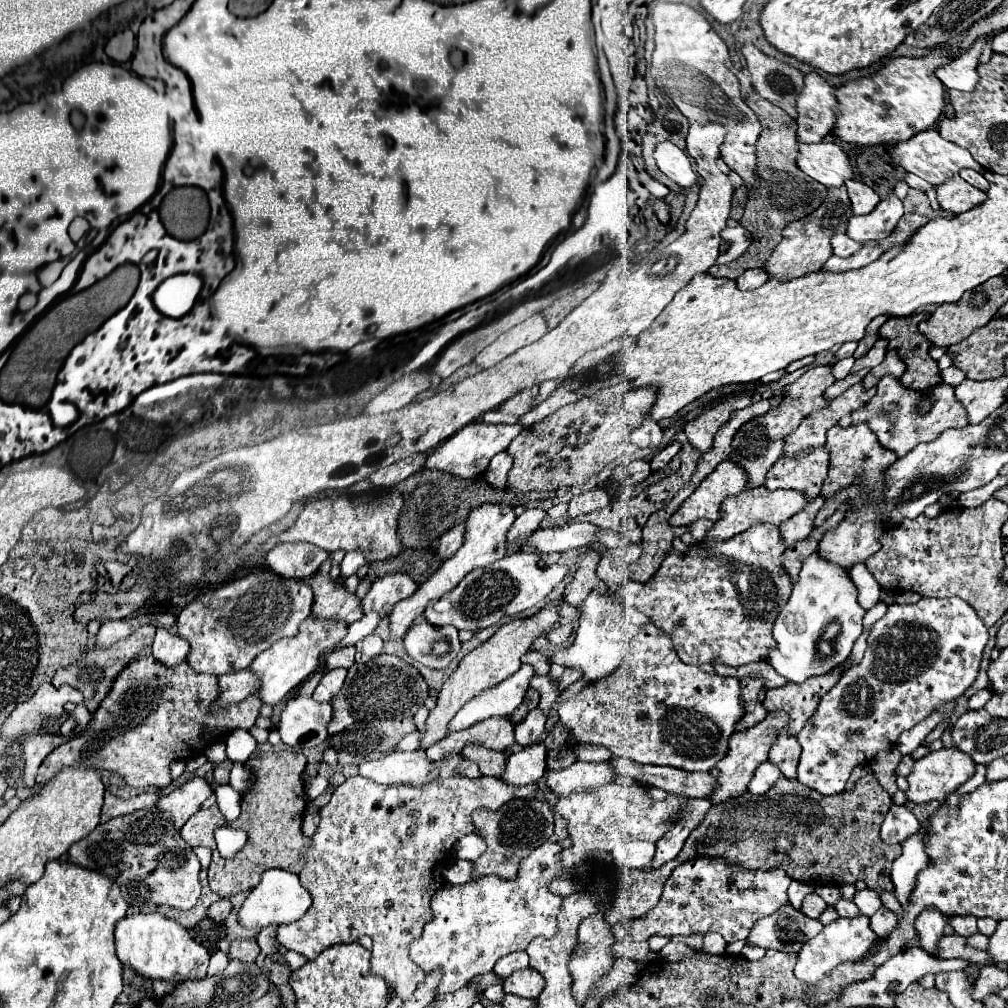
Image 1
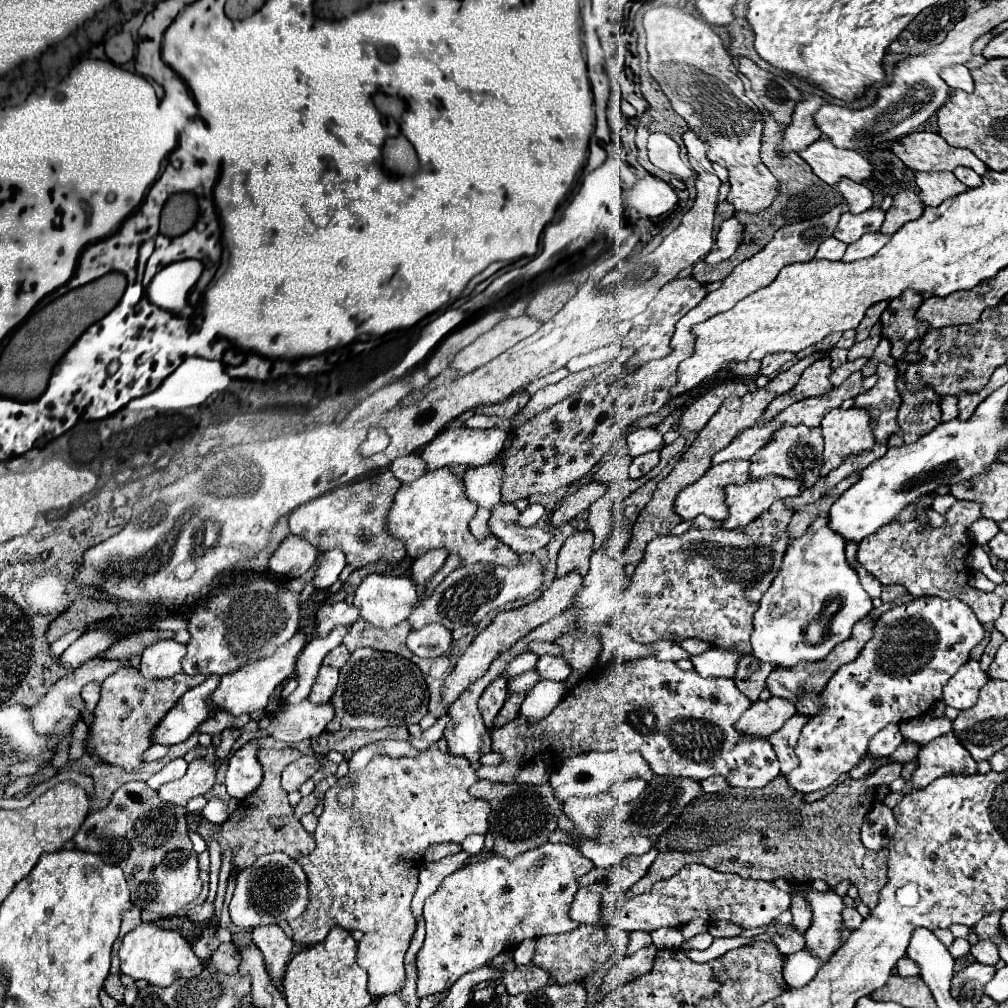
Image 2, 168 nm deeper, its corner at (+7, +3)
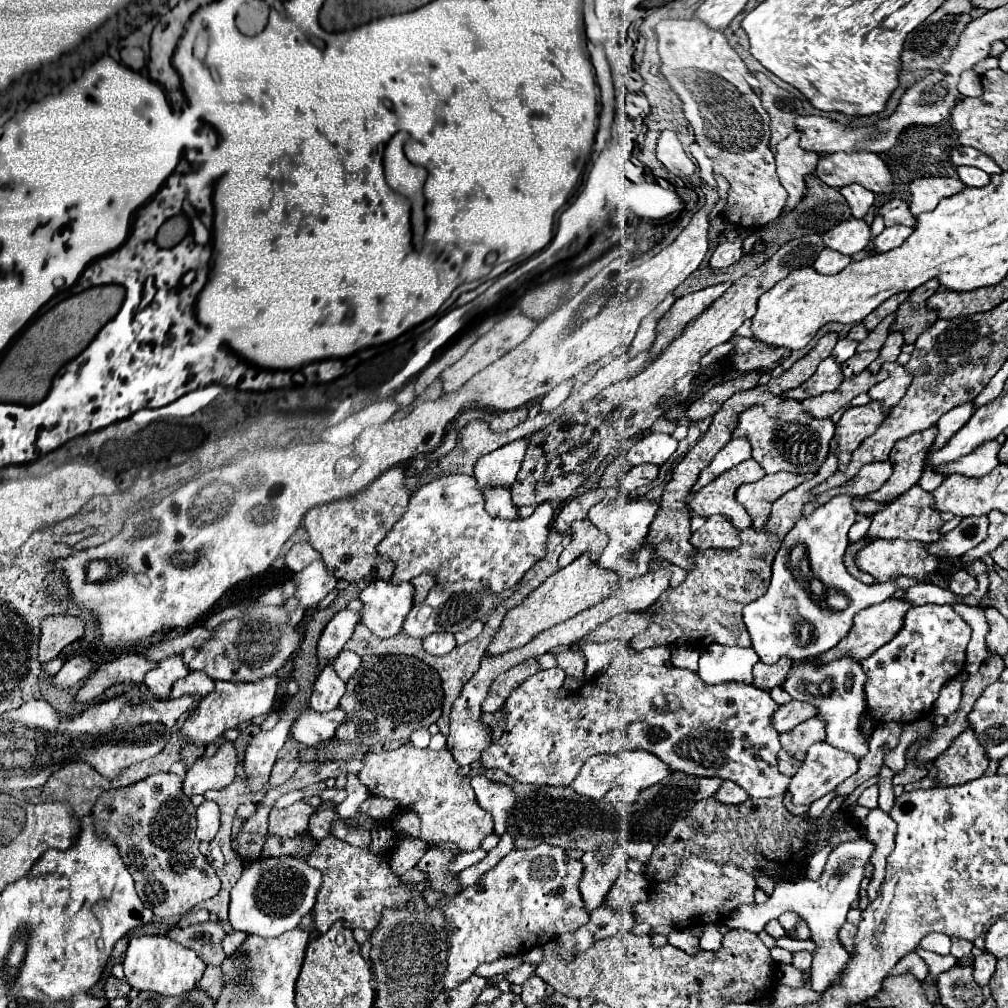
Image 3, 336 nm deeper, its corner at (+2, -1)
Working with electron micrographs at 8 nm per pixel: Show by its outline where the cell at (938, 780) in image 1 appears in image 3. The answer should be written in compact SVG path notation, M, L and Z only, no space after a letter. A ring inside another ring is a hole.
M963 731L955 743L935 759L937 785L961 785L981 777L987 771L989 757L975 737L975 731Z

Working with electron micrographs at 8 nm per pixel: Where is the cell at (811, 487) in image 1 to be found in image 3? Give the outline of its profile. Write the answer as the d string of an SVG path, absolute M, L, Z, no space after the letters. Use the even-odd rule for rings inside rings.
M771 397L763 405L753 405L739 415L733 439L747 437L753 449L753 459L765 469L765 473L803 473L813 475L825 461L829 441L835 435L835 423L831 419L811 417L801 409L801 401Z

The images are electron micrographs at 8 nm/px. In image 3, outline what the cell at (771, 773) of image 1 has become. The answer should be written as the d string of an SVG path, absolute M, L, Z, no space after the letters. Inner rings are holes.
M667 647L637 651L623 661L613 661L603 675L585 681L581 689L567 693L565 697L557 695L565 680L565 672L559 667L531 675L507 697L503 705L505 731L497 743L481 753L479 763L483 767L503 769L521 783L567 787L579 775L583 763L597 753L645 749L659 759L665 759L673 771L735 781L749 797L775 797L785 793L791 779L777 769L779 733L771 725L771 717L779 705L771 695L749 683L707 685L697 673L673 667L667 661L669 655Z

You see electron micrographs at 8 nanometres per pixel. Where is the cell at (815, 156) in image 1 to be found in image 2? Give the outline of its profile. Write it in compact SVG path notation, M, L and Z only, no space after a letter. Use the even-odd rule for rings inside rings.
M818 139L804 151L800 157L810 165L814 175L818 175L828 185L836 185L842 177L864 183L872 175L872 165L866 157L856 151L838 149L830 139Z

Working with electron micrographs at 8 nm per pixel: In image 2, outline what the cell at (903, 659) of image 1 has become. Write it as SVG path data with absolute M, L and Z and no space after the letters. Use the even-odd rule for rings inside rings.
M920 597L882 613L880 619L874 623L872 639L864 645L860 655L840 667L822 689L822 707L802 727L800 739L794 749L800 765L786 775L790 787L802 793L812 793L834 785L840 775L848 773L854 765L858 765L858 761L868 749L870 739L878 731L882 731L890 723L902 723L928 713L942 697L942 689L948 679L970 659L970 651L982 639L982 623L974 615L974 611L958 599Z

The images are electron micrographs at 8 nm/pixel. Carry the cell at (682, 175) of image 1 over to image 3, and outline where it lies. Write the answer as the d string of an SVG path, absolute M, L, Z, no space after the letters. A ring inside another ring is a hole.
M663 131L657 143L657 159L675 175L693 175L695 163L687 157L675 131Z

